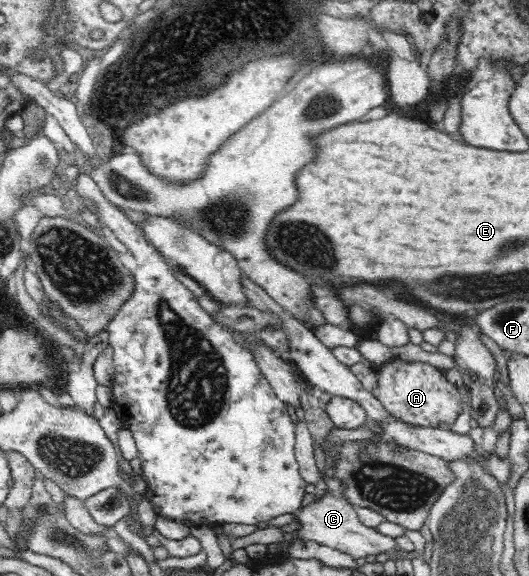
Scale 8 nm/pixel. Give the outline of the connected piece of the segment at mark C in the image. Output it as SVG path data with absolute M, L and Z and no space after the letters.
M330 492L322 499L296 513L296 519L301 522L302 528L299 529L301 539L311 539L317 541L320 545L328 545L332 548L344 551L354 559L364 558L366 555L378 555L390 549L396 549L390 536L380 534L376 528L364 526L357 517L355 510L348 501L340 494Z

